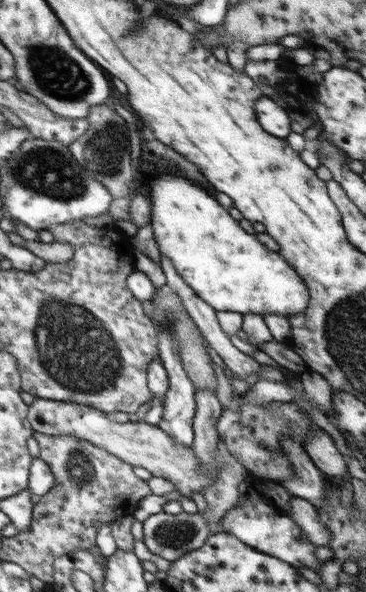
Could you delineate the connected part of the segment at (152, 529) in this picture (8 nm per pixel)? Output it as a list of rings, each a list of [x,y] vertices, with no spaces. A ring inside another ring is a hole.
[[[160,512],[144,522],[144,543],[152,554],[174,562],[206,545],[214,535],[202,513],[171,515]]]

